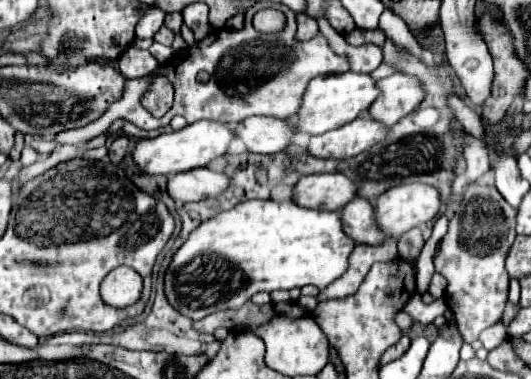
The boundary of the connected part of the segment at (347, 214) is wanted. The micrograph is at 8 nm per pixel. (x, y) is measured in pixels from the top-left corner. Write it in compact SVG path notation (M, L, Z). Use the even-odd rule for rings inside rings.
M355 197L351 199L343 209L343 229L347 229L347 235L355 243L367 243L367 245L379 245L387 237L377 229L373 219L373 205L367 199Z

